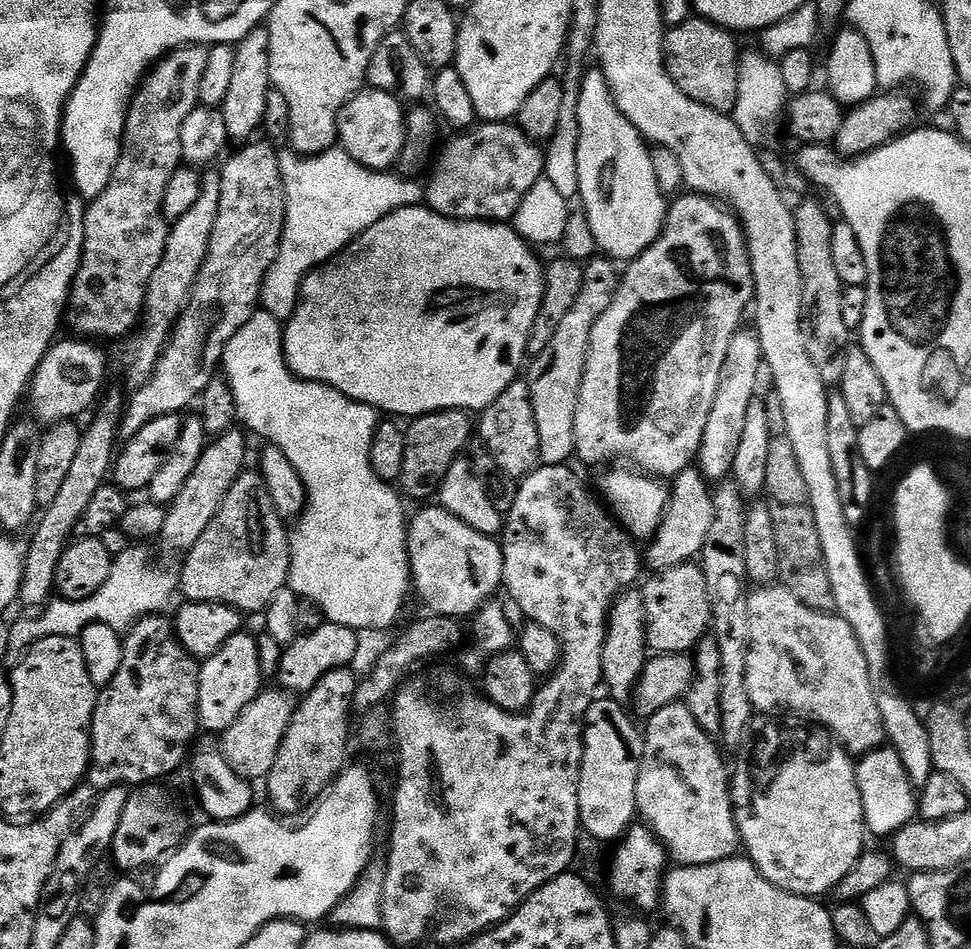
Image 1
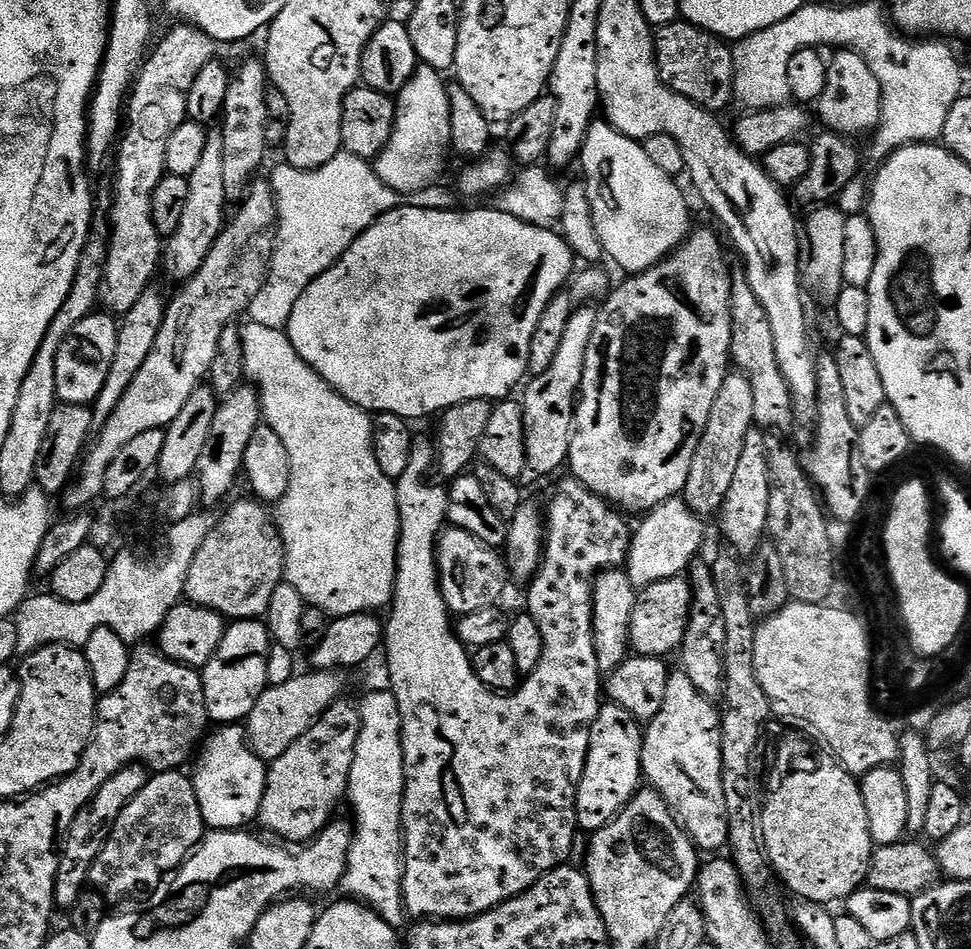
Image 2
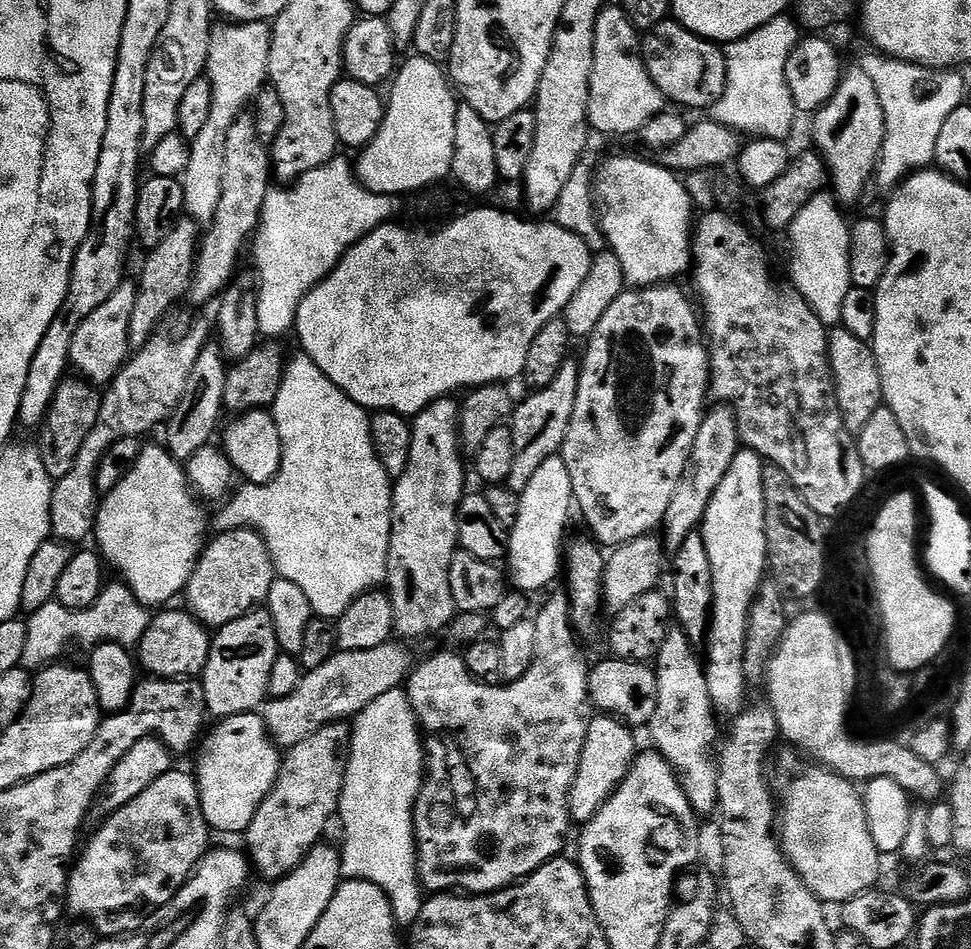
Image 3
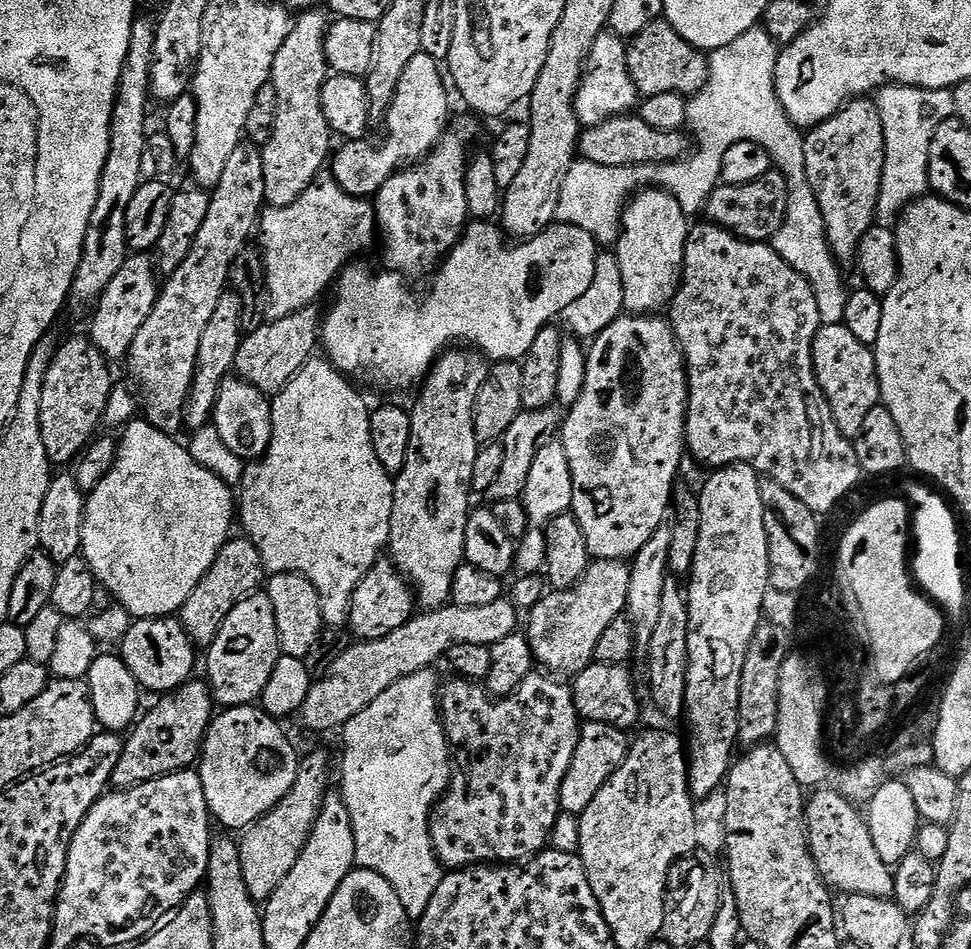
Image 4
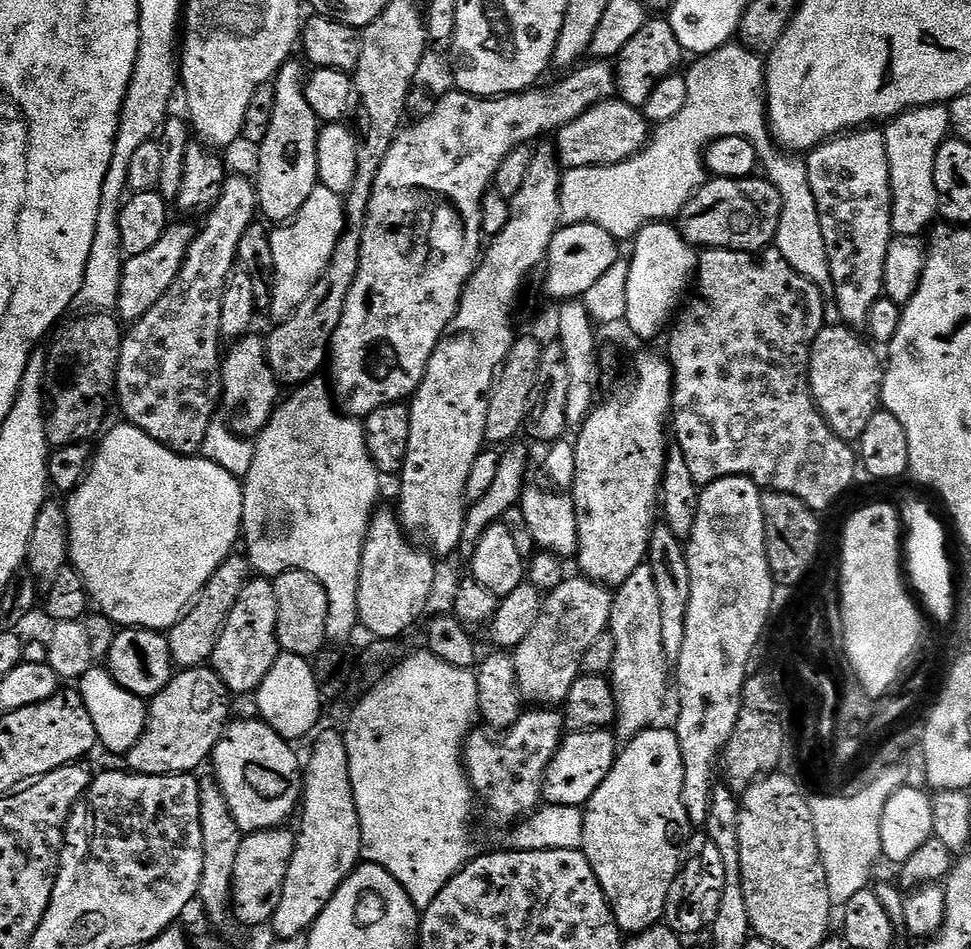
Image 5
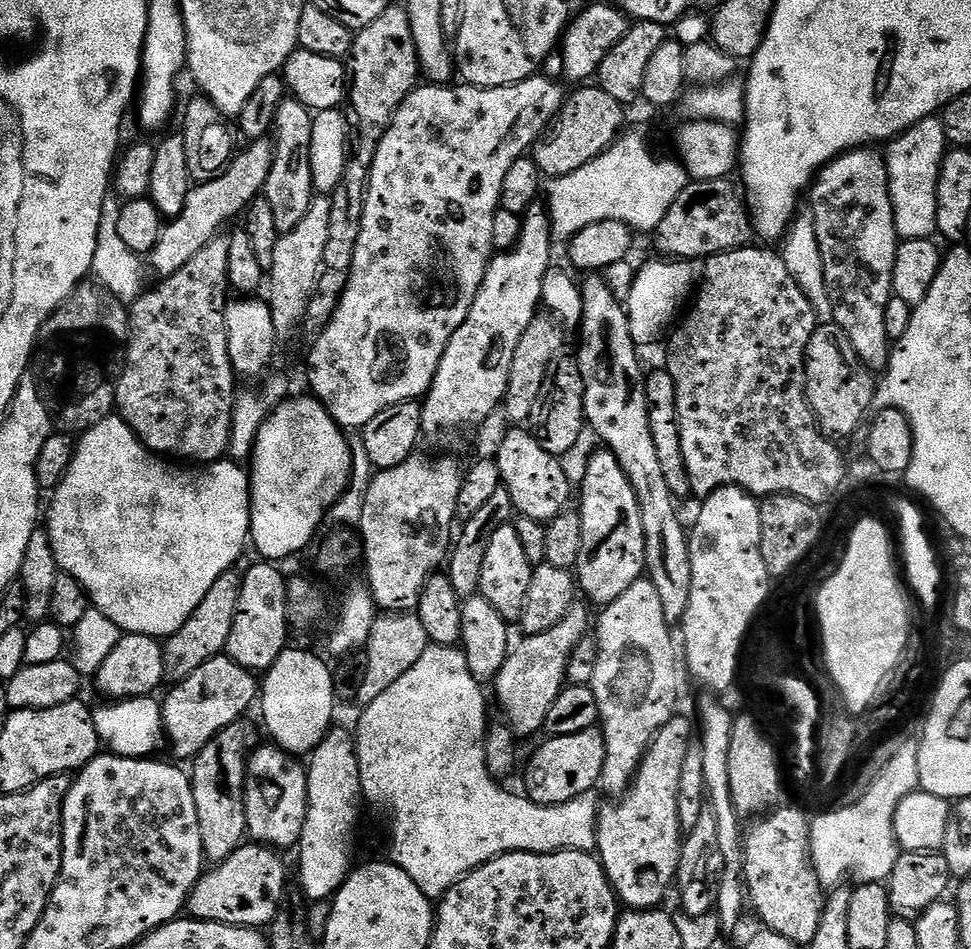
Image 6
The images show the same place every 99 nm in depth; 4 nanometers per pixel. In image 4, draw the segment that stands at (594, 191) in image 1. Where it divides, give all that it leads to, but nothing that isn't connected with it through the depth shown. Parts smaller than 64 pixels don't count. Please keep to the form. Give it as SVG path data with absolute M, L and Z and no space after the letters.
M644 190L644 193L639 196L640 193L625 207L622 231L620 239L614 245L614 253L622 270L622 283L625 286L625 309L632 314L656 314L671 305L682 283L684 251L686 250L690 220L684 215L682 206L669 192Z

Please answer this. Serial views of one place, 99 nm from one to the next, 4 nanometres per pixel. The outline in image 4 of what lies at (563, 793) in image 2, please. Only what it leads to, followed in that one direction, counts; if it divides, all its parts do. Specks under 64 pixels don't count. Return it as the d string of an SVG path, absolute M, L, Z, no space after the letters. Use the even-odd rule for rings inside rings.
M464 346L457 347L455 350L445 352L432 365L431 372L419 389L421 392L416 405L411 405L410 408L412 414L410 450L406 454L406 466L394 477L396 489L387 551L401 576L414 589L415 603L424 610L443 608L451 601L454 574L458 574L461 564L465 563L466 522L474 499L472 491L474 458L478 458L482 447L476 436L476 403L478 394L489 380L489 361L475 350L469 350ZM533 670L528 677L519 684L514 691L503 698L493 698L479 683L463 678L453 679L453 684L445 683L438 697L440 701L440 718L444 722L444 733L451 749L450 756L455 764L454 775L448 785L447 792L432 809L428 822L428 833L445 869L471 868L474 864L518 864L527 862L538 853L549 847L552 831L562 815L560 811L560 787L566 778L566 770L570 770L570 762L574 762L574 750L578 750L582 721L574 704L574 694L571 687L563 679L552 674L545 674L540 670Z

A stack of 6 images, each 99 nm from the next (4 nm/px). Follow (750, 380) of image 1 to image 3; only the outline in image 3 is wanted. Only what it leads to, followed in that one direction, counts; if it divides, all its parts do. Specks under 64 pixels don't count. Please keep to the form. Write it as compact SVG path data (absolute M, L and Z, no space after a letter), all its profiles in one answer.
M726 404L709 407L705 411L704 421L698 426L698 438L694 438L686 470L682 470L682 478L678 478L678 487L674 489L670 506L666 509L662 541L669 553L675 554L678 546L682 546L682 542L686 542L686 538L690 538L690 534L703 525L710 498L714 498L714 490L718 490L722 478L726 478L726 470L730 470L730 462L734 462L734 454L741 447L736 411Z

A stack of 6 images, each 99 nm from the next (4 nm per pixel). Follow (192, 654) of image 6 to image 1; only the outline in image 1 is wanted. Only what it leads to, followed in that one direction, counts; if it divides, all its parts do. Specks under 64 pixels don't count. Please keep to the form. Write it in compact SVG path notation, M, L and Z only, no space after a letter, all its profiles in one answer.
M245 470L234 482L234 486L230 486L230 494L226 494L226 498L222 502L218 514L214 514L214 522L210 522L210 526L206 526L206 534L202 534L202 538L198 538L198 542L186 553L183 560L184 569L179 569L178 572L178 588L182 596L184 592L183 599L185 601L225 604L231 608L237 608L242 614L249 614L248 612L257 612L257 614L260 614L268 609L270 602L274 598L274 594L281 592L287 585L290 566L292 565L292 541L290 539L289 529L286 527L286 521L278 514L278 510L270 498L270 490L263 478L260 477L259 471Z

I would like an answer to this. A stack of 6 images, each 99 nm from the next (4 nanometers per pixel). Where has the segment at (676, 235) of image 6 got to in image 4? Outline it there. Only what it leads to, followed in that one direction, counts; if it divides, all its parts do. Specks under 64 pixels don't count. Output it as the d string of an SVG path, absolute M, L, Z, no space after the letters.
M773 170L749 184L721 183L708 199L706 216L709 221L730 230L741 240L768 242L786 222L788 182L780 171Z

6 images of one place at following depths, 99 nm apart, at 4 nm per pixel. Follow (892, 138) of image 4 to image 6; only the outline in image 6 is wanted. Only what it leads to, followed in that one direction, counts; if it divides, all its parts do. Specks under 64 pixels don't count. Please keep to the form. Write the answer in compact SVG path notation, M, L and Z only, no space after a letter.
M939 115L927 116L887 145L888 189L893 201L912 200L912 216L916 219L915 239L931 240L937 235L938 174L948 147L944 121Z

